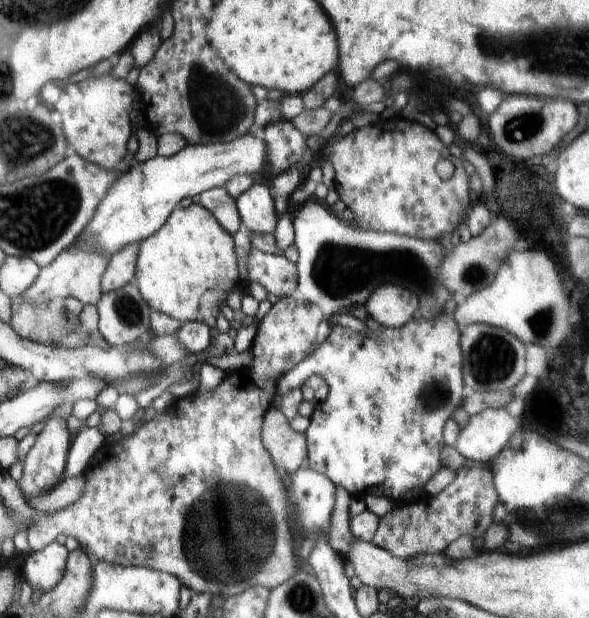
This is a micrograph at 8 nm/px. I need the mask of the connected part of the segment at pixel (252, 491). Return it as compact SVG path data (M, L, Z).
M297 296L282 297L270 307L267 315L260 321L256 334L250 347L253 354L253 363L247 367L234 369L226 373L225 379L213 391L191 392L186 396L181 396L174 401L172 406L165 412L157 412L153 419L144 425L139 423L139 427L133 435L122 437L120 441L104 444L90 461L85 473L87 485L84 494L74 503L66 507L63 511L53 515L41 514L39 520L32 521L33 524L25 528L27 537L21 544L32 552L40 552L44 547L53 543L60 533L73 536L77 541L87 546L86 553L92 560L106 561L122 566L143 566L151 569L164 571L171 575L176 575L182 580L183 585L189 587L199 594L221 595L225 598L242 594L250 587L266 587L272 590L281 586L283 582L291 577L295 569L295 553L293 553L293 527L291 527L291 517L289 517L289 491L281 483L280 473L273 465L271 454L262 442L262 421L266 414L269 403L273 401L278 390L280 378L293 370L295 366L303 363L315 347L315 337L317 337L317 327L323 321L321 315L322 308L315 304L301 301Z

